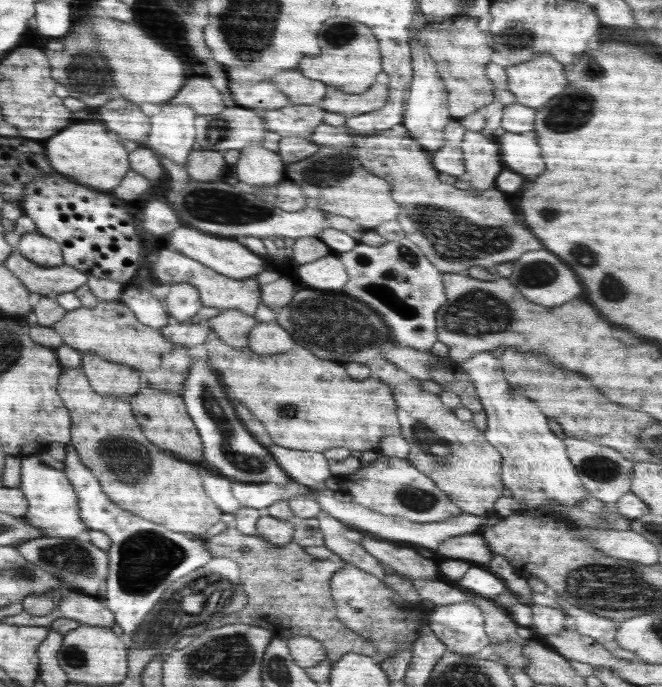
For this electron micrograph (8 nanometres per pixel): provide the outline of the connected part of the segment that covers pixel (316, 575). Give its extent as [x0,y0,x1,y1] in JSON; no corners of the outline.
[209,528,376,664]

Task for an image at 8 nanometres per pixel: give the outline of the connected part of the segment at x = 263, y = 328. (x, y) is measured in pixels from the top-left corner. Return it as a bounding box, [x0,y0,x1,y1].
[248,323,295,355]

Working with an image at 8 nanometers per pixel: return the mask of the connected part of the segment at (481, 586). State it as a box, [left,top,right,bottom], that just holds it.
[458,566,507,600]

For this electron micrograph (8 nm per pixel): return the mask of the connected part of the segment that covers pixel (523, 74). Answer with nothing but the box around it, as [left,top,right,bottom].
[506,56,566,108]

